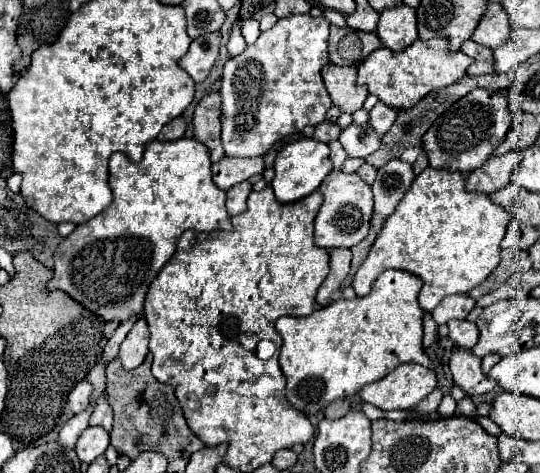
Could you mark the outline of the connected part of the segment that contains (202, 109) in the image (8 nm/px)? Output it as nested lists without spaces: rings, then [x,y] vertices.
[[[218,94],[204,96],[200,104],[196,106],[194,138],[208,148],[212,162],[218,162],[218,158],[226,156],[222,150],[222,142],[220,142],[220,98]]]

